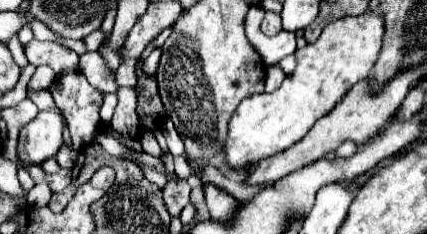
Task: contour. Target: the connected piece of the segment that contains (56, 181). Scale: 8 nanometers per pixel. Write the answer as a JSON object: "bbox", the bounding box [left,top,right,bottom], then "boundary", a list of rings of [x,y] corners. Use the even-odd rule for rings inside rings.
{"bbox":[46,170,72,192],"boundary":[[[60,170],[56,174],[46,174],[46,182],[48,182],[48,186],[50,186],[52,192],[64,190],[70,184],[70,178],[72,178],[70,170]]]}

